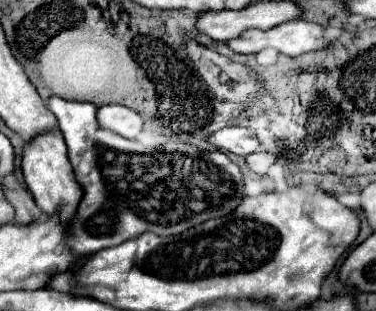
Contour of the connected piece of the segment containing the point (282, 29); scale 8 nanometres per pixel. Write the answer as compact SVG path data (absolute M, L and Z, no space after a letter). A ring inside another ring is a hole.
M297 19L277 25L269 31L249 29L241 37L227 43L237 53L259 53L263 49L275 49L289 57L299 57L311 51L327 49L331 39L325 35L325 27L313 21Z

